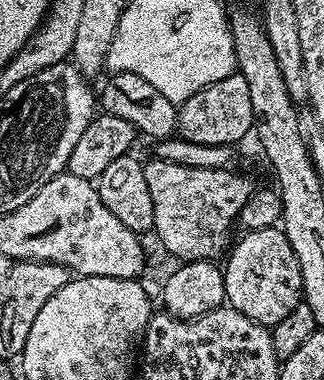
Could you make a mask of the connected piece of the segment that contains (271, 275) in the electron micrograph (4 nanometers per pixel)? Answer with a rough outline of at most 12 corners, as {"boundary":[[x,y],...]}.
{"boundary":[[284,232],[247,233],[226,258],[231,307],[280,326],[303,297]]}

